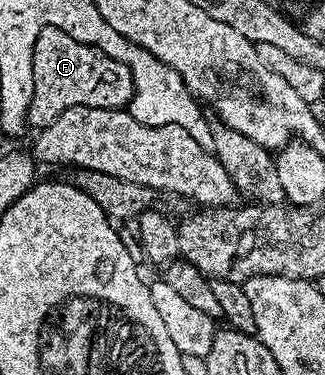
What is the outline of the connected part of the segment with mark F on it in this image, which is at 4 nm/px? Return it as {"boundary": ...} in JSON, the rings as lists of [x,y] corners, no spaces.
{"boundary":[[[55,26],[44,27],[36,36],[30,106],[26,109],[31,127],[50,126],[56,116],[77,106],[121,110],[129,107],[133,95],[134,76],[128,64],[108,56],[97,46],[77,42]]]}

